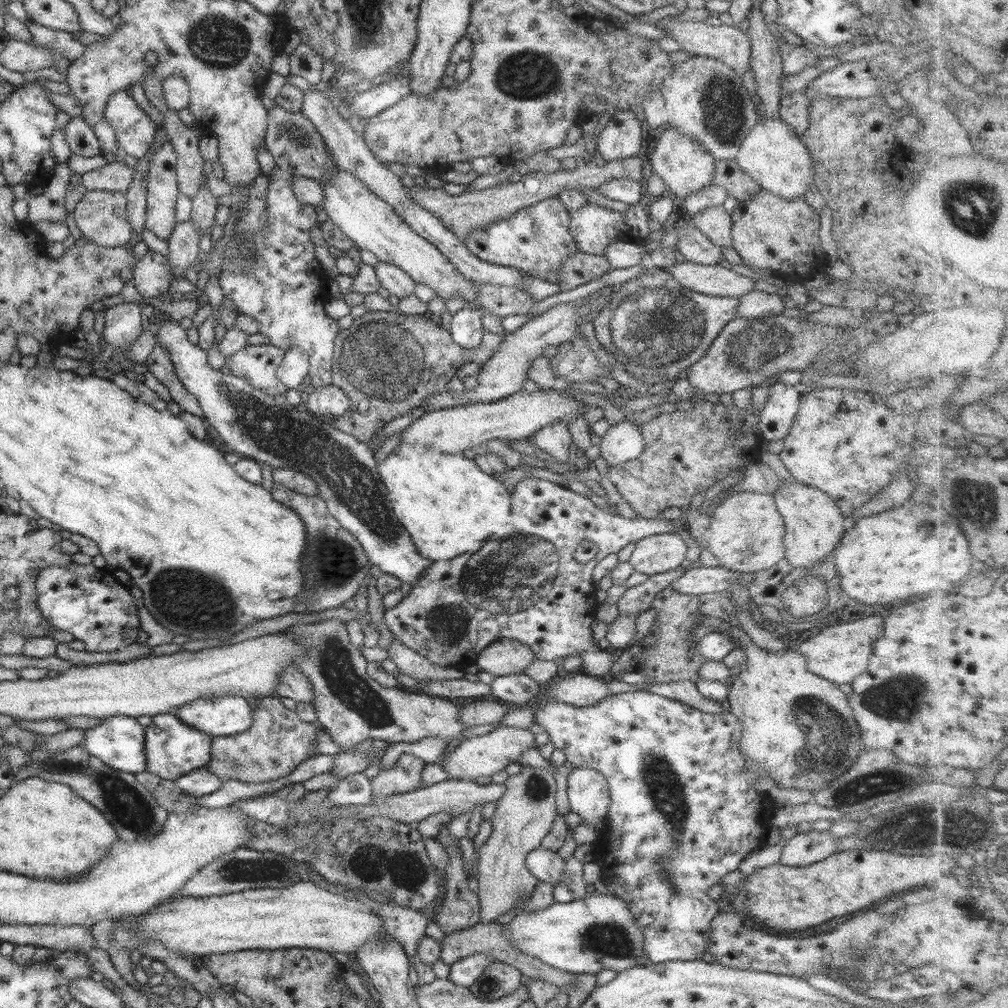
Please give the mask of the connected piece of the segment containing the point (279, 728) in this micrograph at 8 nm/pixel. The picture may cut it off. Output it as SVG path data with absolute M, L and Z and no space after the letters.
M278 696L264 697L262 704L253 712L253 725L240 734L213 737L211 759L206 768L218 776L222 784L227 780L240 782L270 782L288 776L304 760L315 756L315 742L321 734L326 733L323 726L316 722L304 722L295 710L284 707Z

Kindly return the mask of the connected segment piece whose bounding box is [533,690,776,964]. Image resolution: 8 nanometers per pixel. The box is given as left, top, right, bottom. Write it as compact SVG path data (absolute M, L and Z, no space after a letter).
M628 691L610 694L592 706L575 707L561 702L544 700L538 701L534 712L534 722L539 724L548 734L549 742L555 748L563 750L567 761L574 768L590 767L601 772L610 787L610 808L607 815L606 833L610 838L606 850L608 856L600 857L601 880L605 882L613 894L627 902L630 912L634 915L635 924L642 928L643 951L650 962L660 964L670 961L687 961L700 959L705 952L711 933L711 922L721 910L719 903L708 896L708 890L719 884L728 872L734 872L740 862L747 855L766 846L770 821L776 811L776 802L754 787L755 780L769 779L764 771L755 769L755 766L742 752L740 741L744 732L741 722L730 711L718 714L704 713L686 703L671 698L664 698L657 694L644 691Z

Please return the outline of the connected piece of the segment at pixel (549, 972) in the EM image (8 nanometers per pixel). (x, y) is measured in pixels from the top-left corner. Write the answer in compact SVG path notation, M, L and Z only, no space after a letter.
M478 922L470 928L465 928L464 930L459 930L458 932L450 933L448 936L445 936L442 941L439 958L444 964L451 966L455 962L462 960L462 958L478 954L491 956L496 961L503 962L504 964L512 966L512 968L518 969L523 974L524 978L540 979L545 983L560 987L562 990L569 991L577 981L575 980L574 974L558 970L553 966L548 966L541 960L526 954L523 950L518 950L503 931L503 925L497 922L488 924Z

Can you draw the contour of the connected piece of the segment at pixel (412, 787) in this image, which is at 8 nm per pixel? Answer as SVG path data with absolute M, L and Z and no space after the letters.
M403 753L390 769L371 780L374 799L418 790L422 769L426 764L411 753Z

